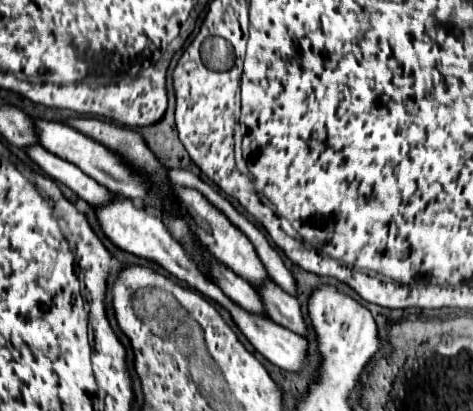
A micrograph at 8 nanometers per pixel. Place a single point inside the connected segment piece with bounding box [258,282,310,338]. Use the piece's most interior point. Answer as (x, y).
(284, 309)

